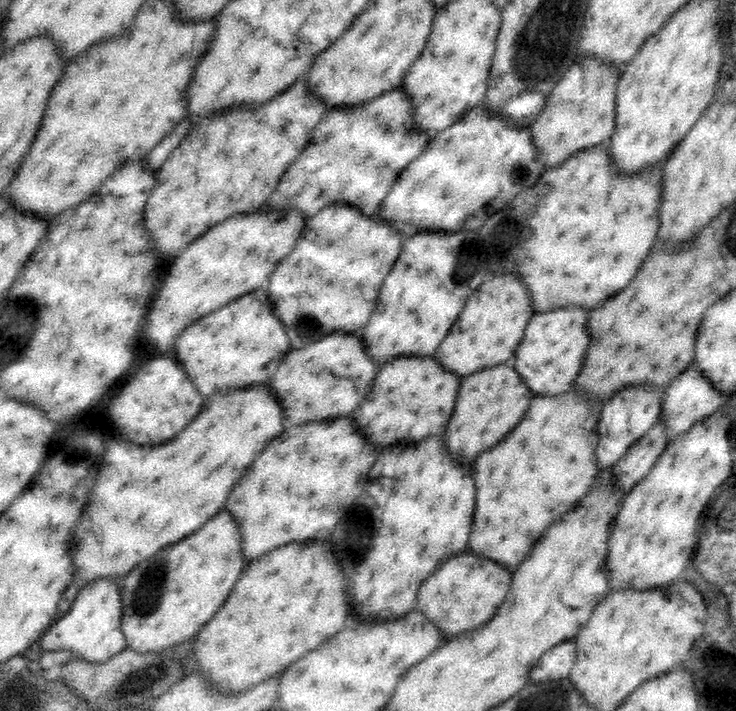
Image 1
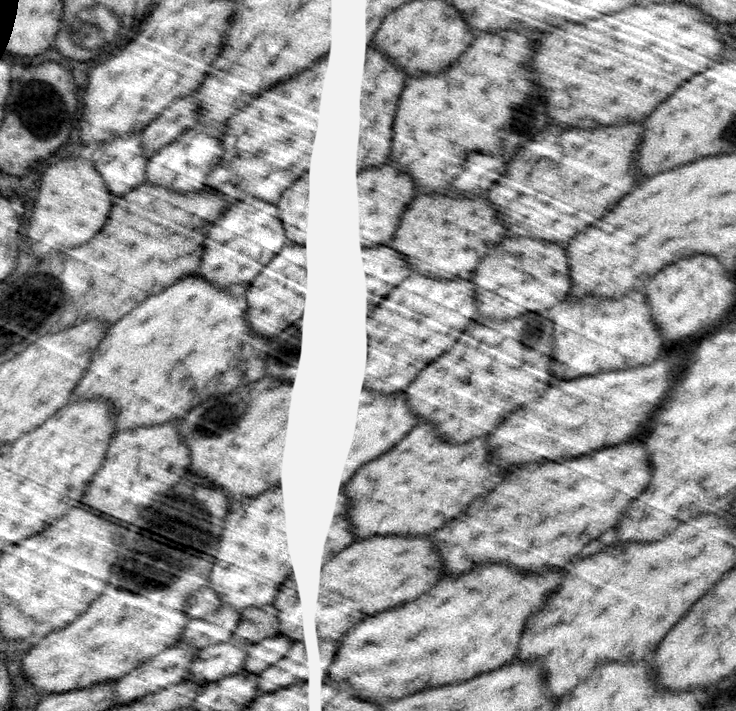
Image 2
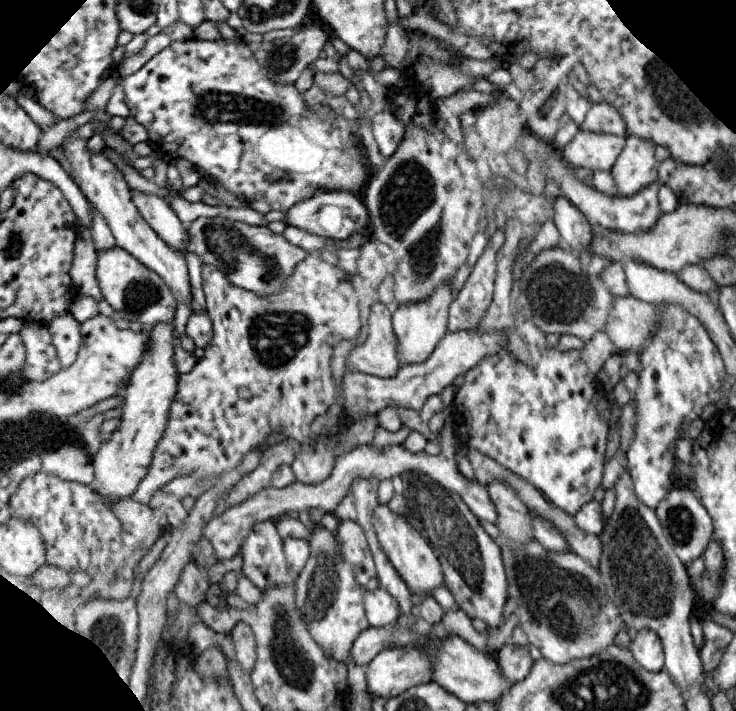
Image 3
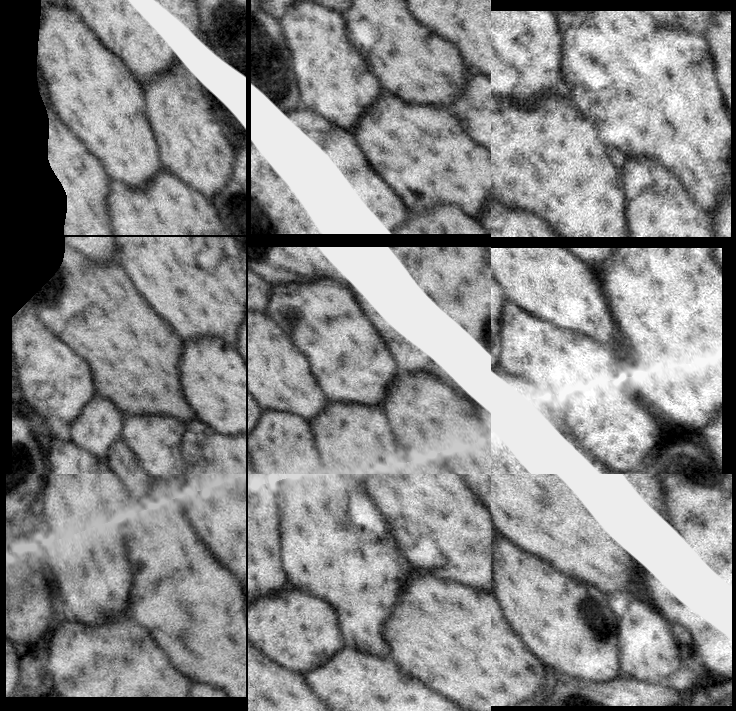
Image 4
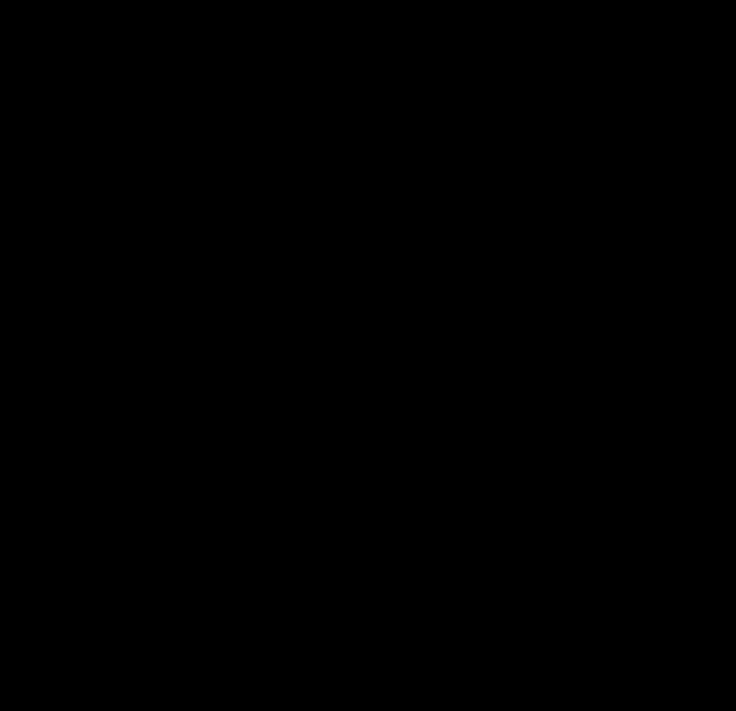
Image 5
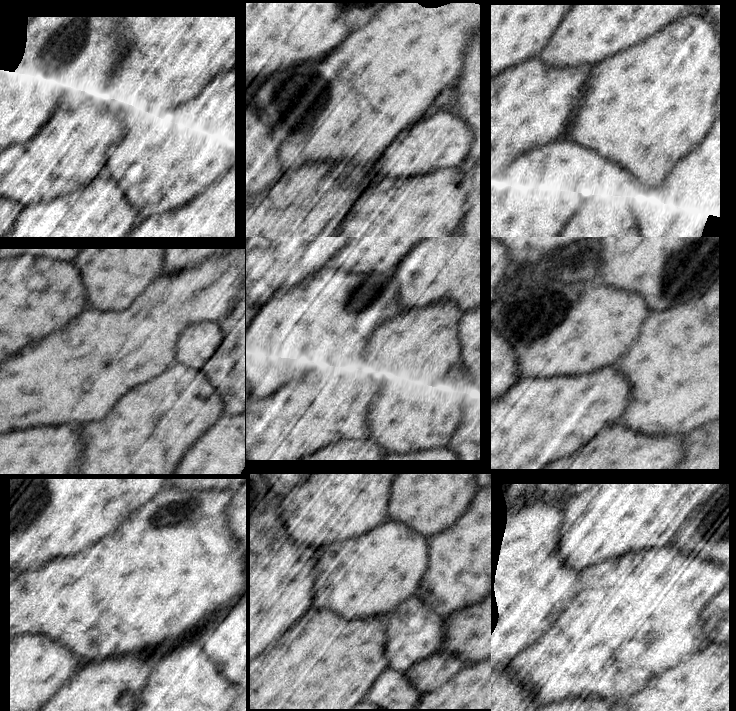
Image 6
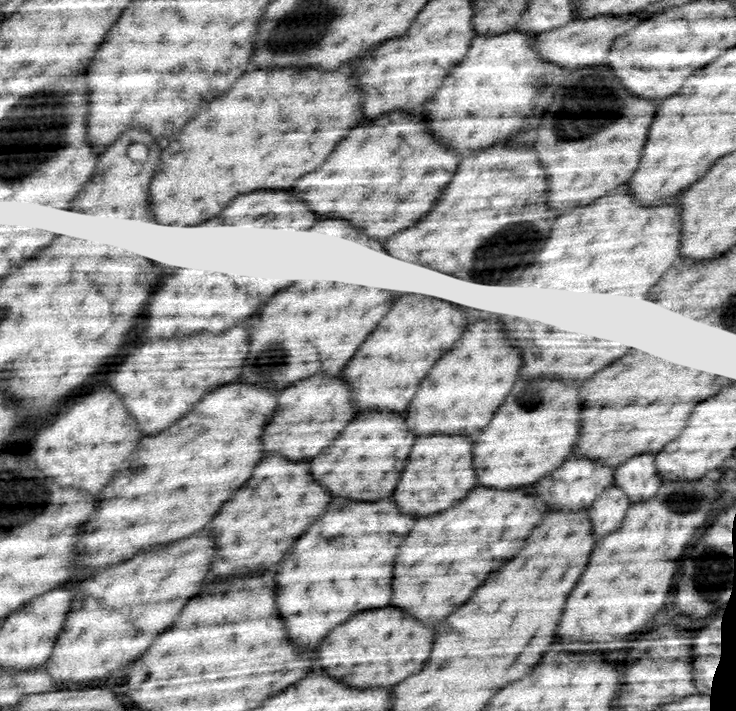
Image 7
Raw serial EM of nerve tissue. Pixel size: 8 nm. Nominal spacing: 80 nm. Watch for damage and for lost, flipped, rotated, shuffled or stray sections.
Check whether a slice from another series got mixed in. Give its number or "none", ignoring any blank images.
3

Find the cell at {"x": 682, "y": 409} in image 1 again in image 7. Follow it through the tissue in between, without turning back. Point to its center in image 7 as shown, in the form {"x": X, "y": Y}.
{"x": 637, "y": 477}

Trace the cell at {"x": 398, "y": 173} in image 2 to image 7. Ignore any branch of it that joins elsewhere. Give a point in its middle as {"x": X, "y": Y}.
{"x": 439, "y": 475}

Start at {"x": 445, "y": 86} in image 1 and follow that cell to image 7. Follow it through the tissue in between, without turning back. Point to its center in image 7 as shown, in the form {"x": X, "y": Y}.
{"x": 504, "y": 83}

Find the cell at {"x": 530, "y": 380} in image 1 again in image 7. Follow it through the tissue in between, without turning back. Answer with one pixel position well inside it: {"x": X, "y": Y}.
{"x": 537, "y": 428}

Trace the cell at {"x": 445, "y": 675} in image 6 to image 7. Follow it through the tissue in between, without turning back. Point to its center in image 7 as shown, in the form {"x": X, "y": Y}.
{"x": 608, "y": 511}

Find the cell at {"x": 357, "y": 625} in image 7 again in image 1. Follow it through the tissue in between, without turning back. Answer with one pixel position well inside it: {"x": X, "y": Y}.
{"x": 467, "y": 593}

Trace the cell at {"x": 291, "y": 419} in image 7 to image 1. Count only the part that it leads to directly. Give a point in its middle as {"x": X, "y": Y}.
{"x": 324, "y": 382}

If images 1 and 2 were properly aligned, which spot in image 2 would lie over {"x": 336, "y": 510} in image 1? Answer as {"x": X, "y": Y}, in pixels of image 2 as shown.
{"x": 546, "y": 140}

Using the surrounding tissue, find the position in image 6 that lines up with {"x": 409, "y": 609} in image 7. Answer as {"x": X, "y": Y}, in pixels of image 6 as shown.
{"x": 65, "y": 283}

